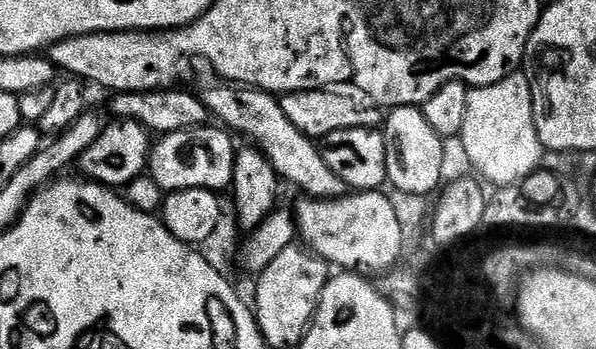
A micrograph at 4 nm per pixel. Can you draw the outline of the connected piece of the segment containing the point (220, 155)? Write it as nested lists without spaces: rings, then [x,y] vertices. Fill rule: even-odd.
[[[213,124],[196,126],[183,132],[162,134],[152,143],[148,173],[166,192],[203,188],[214,192],[228,191],[233,185],[238,147],[233,146],[234,135],[228,129]]]

